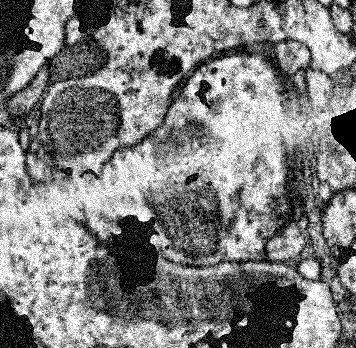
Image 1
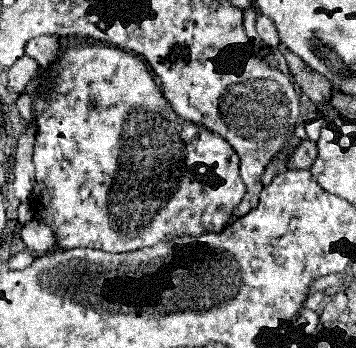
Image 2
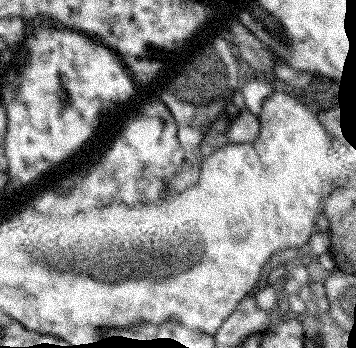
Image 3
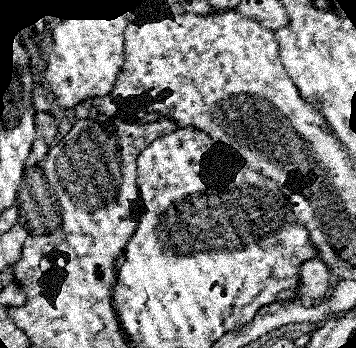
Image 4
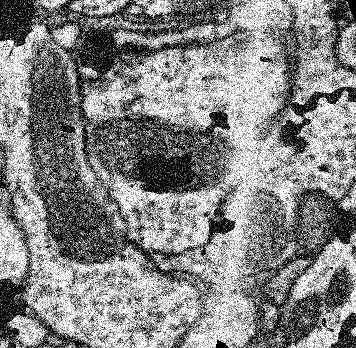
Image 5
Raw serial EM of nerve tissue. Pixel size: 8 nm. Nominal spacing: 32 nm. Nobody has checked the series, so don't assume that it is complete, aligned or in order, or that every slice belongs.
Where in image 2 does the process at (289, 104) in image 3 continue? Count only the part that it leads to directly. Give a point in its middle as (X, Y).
(350, 163)

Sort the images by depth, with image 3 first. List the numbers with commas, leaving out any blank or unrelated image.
3, 2, 1, 5, 4

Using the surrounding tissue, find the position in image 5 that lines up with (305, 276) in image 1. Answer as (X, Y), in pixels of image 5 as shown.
(58, 44)

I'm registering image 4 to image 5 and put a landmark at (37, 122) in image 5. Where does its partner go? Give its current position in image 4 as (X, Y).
(338, 199)

